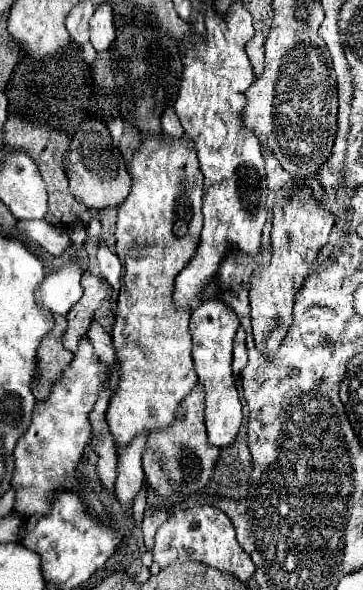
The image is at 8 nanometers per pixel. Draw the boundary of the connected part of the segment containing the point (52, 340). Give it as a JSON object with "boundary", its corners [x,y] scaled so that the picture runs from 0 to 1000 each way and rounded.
{"boundary":[[[154,536],[149,556],[105,586],[105,620],[88,644],[88,668],[99,678],[121,678],[138,668],[143,647],[171,634],[171,627],[198,614],[198,597],[171,586],[171,566],[182,559],[182,539]]]}

